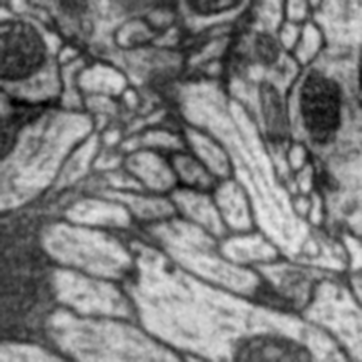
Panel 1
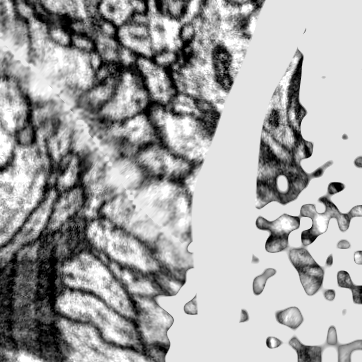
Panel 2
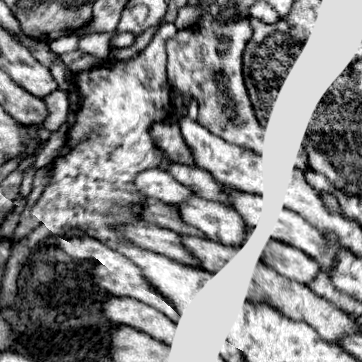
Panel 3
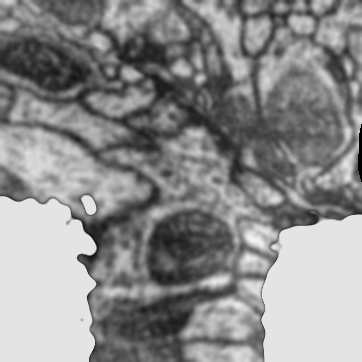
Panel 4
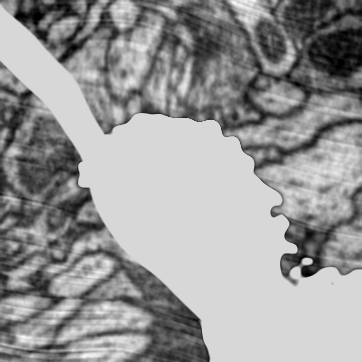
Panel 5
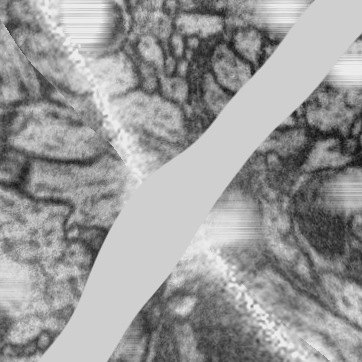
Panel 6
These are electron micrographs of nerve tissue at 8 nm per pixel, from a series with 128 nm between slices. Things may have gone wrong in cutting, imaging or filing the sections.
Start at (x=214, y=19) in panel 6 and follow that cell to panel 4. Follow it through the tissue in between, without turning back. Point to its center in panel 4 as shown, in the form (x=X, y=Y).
(x=258, y=30)

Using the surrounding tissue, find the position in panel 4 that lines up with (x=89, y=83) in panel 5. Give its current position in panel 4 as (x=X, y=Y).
(x=288, y=83)

